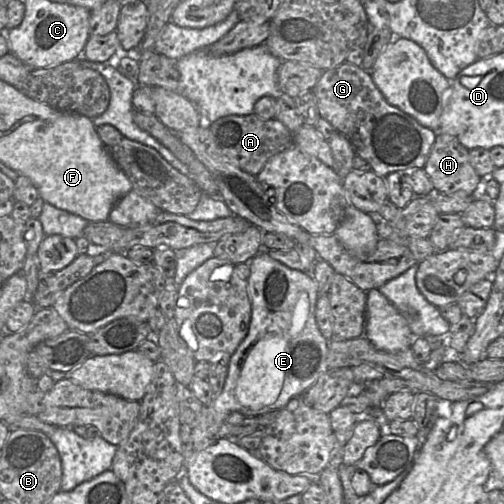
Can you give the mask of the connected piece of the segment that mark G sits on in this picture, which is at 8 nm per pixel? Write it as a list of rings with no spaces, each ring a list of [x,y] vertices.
[[[344,62],[335,68],[325,70],[312,92],[316,97],[320,116],[351,142],[356,155],[365,159],[377,175],[385,178],[392,172],[424,167],[436,141],[436,132],[422,126],[396,106],[390,105],[373,82],[370,71]]]

